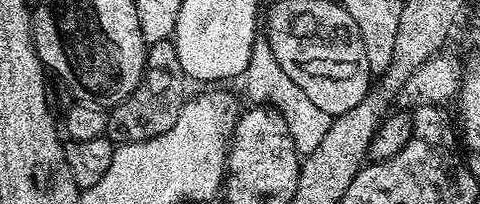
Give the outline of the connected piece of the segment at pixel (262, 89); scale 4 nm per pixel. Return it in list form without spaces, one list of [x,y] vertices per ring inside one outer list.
[[[259,35],[252,45],[251,59],[248,61],[247,69],[241,76],[245,82],[245,91],[250,98],[249,101],[255,105],[268,105],[276,108],[287,123],[287,129],[291,132],[292,140],[298,154],[307,156],[315,151],[316,146],[323,141],[324,134],[330,129],[333,117],[323,112],[319,105],[314,105],[308,100],[307,93],[300,89],[291,77],[284,73],[279,63],[271,52],[269,40]]]

